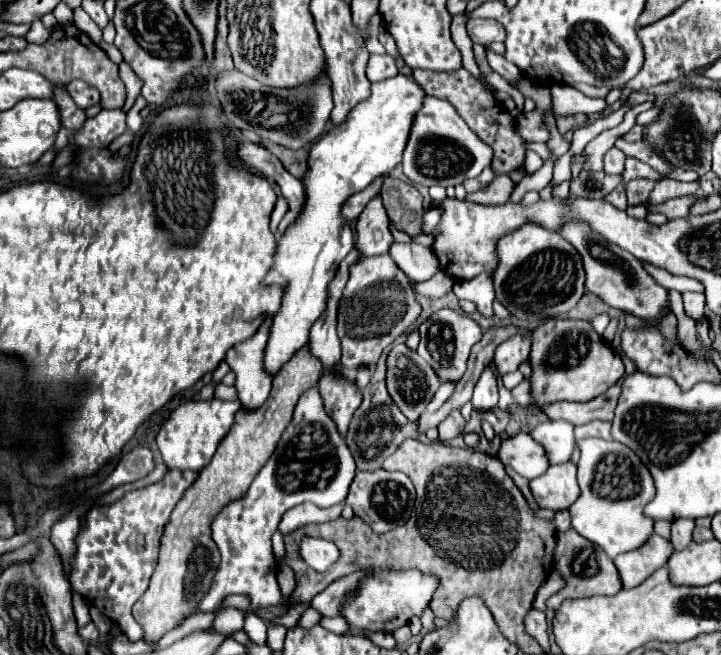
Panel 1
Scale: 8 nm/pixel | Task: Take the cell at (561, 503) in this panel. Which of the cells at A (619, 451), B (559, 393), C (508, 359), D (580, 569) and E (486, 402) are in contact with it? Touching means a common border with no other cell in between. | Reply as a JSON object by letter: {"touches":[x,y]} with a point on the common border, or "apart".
{"A":{"touches":[578,485]},"B":"apart","C":"apart","D":"apart","E":"apart"}

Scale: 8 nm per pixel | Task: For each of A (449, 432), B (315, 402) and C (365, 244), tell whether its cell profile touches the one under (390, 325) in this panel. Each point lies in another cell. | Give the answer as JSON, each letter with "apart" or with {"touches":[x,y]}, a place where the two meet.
{"A":"apart","B":"apart","C":{"touches":[374,255]}}

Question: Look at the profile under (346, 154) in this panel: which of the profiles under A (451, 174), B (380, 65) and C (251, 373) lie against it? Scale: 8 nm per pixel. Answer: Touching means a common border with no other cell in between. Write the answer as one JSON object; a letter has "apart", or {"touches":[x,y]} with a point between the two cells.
{"A":{"touches":[410,128]},"B":{"touches":[384,78]},"C":{"touches":[264,348]}}

